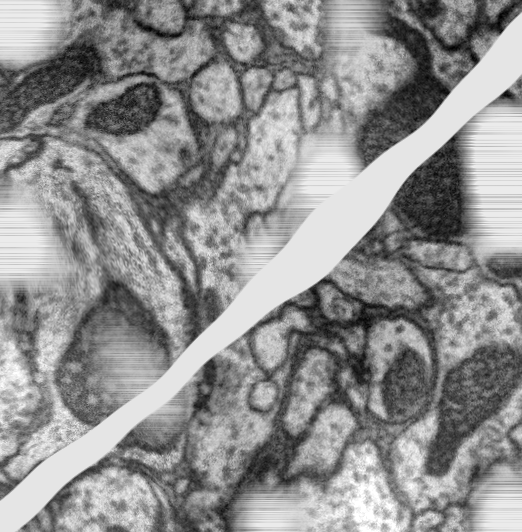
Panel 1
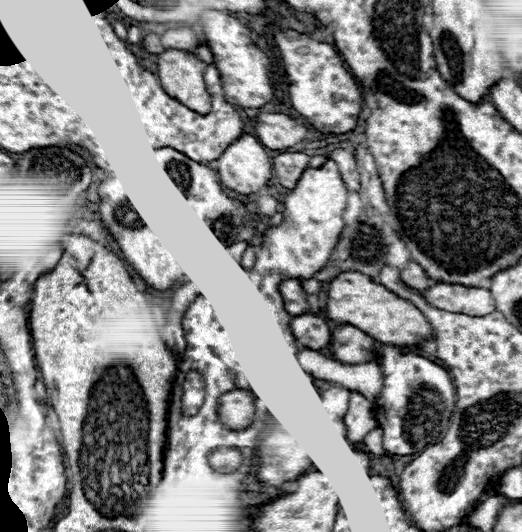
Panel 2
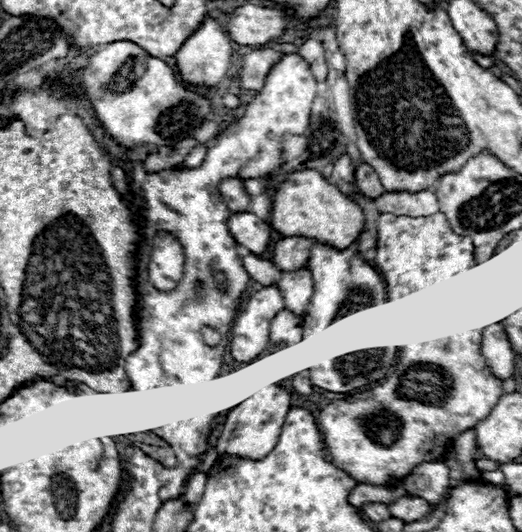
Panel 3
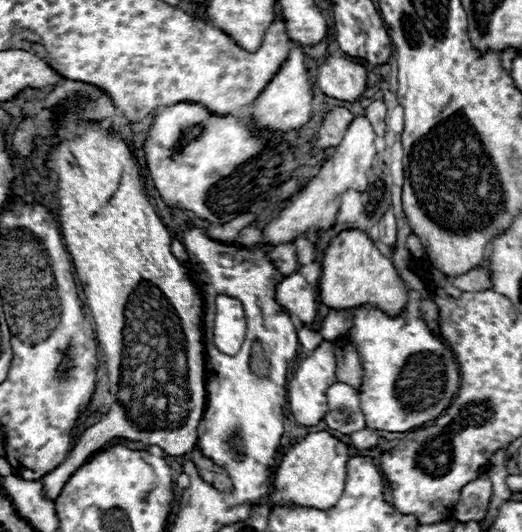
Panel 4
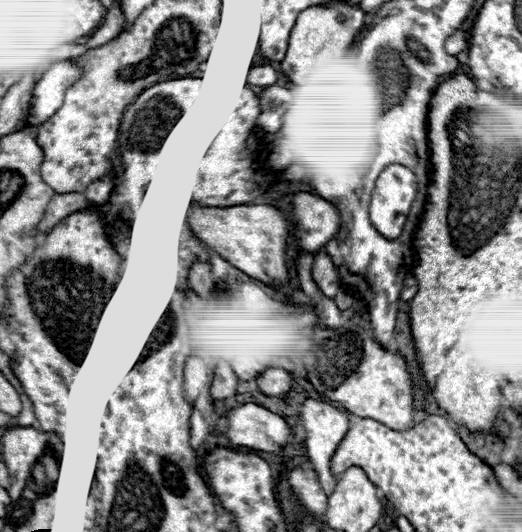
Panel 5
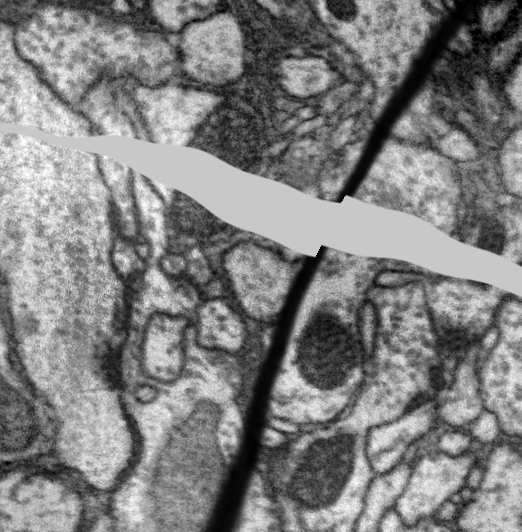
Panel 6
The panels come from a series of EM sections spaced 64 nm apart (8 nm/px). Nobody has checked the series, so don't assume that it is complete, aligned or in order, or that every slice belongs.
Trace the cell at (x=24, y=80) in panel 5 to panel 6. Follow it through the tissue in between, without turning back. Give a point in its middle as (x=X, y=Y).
(x=459, y=406)

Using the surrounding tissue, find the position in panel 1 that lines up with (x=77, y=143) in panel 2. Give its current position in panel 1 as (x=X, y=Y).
(x=79, y=60)

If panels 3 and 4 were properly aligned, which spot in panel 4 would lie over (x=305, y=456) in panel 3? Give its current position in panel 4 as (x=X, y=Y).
(x=373, y=502)

